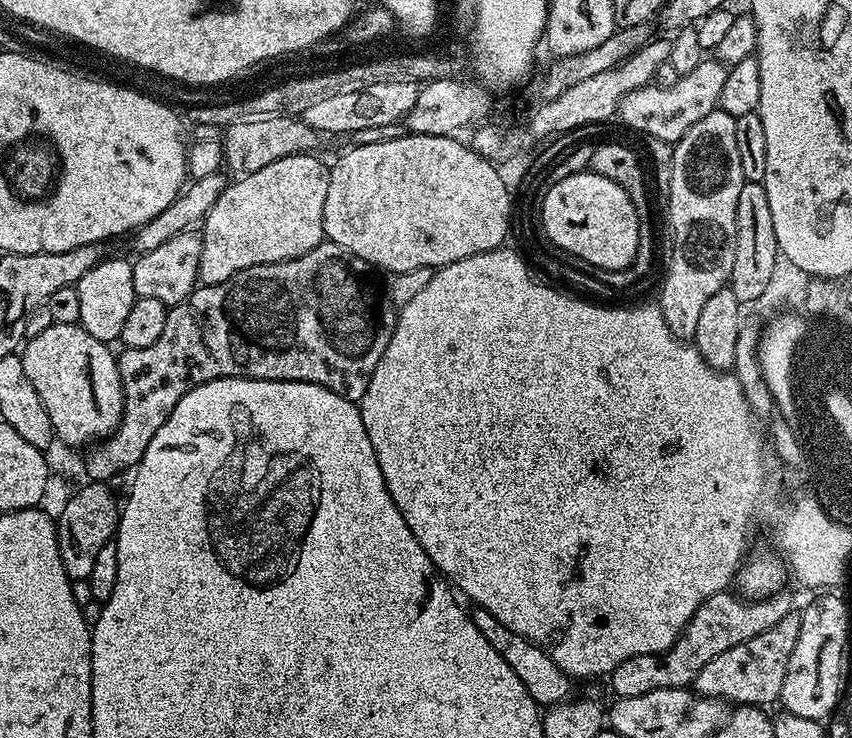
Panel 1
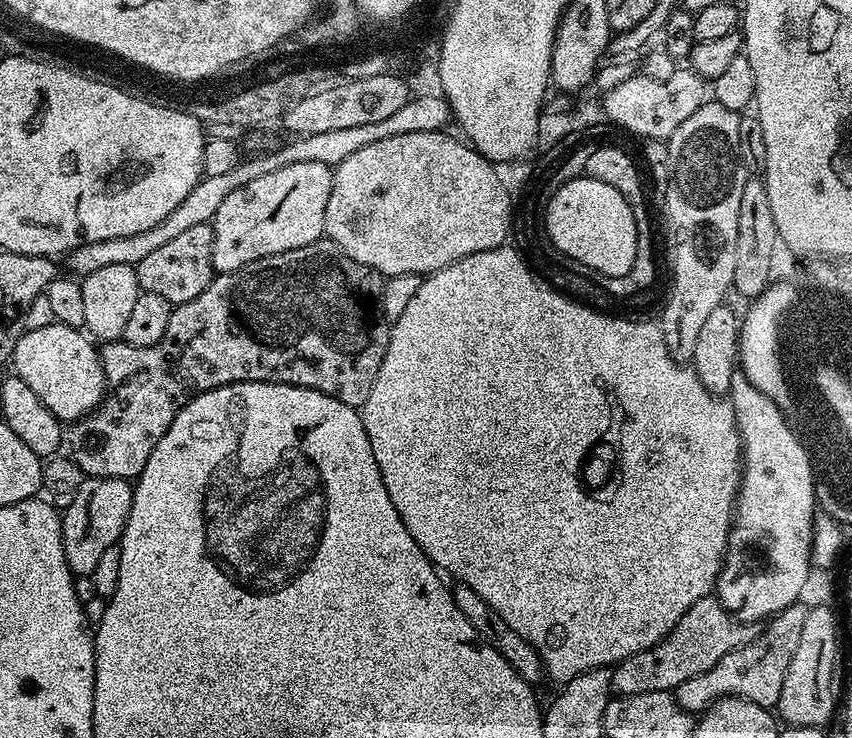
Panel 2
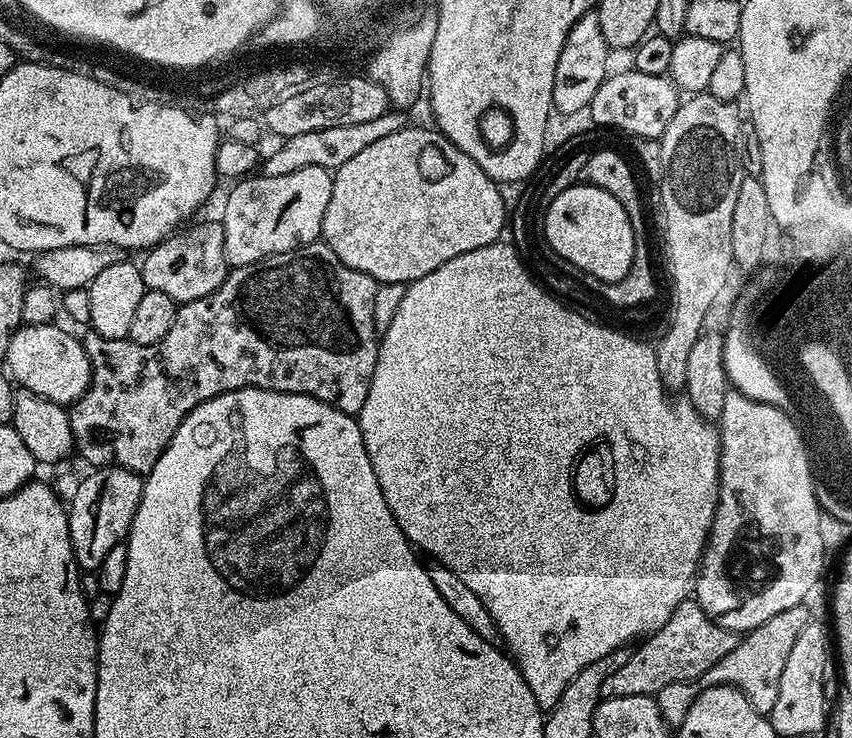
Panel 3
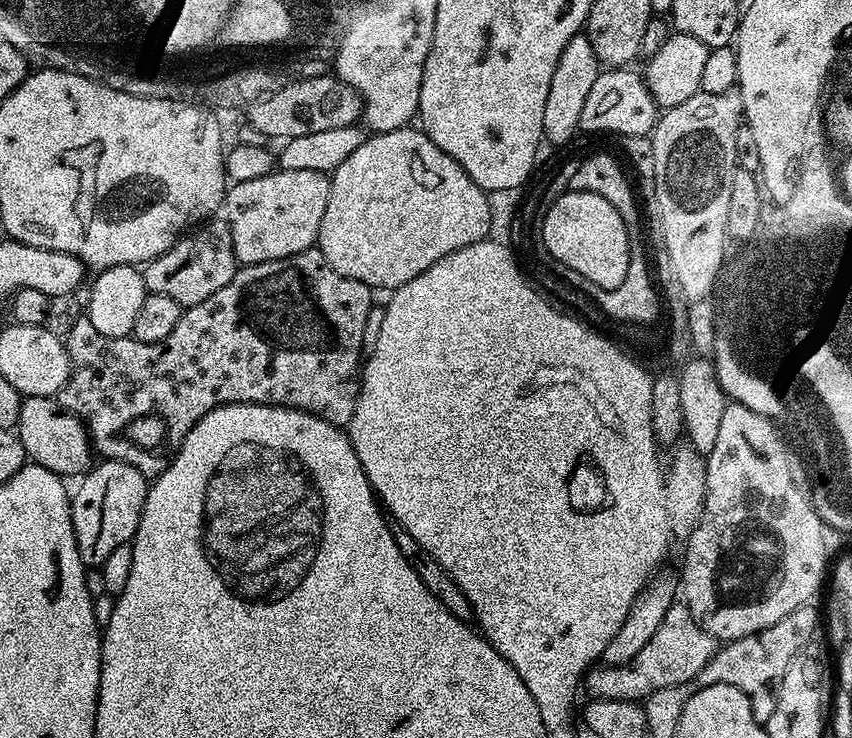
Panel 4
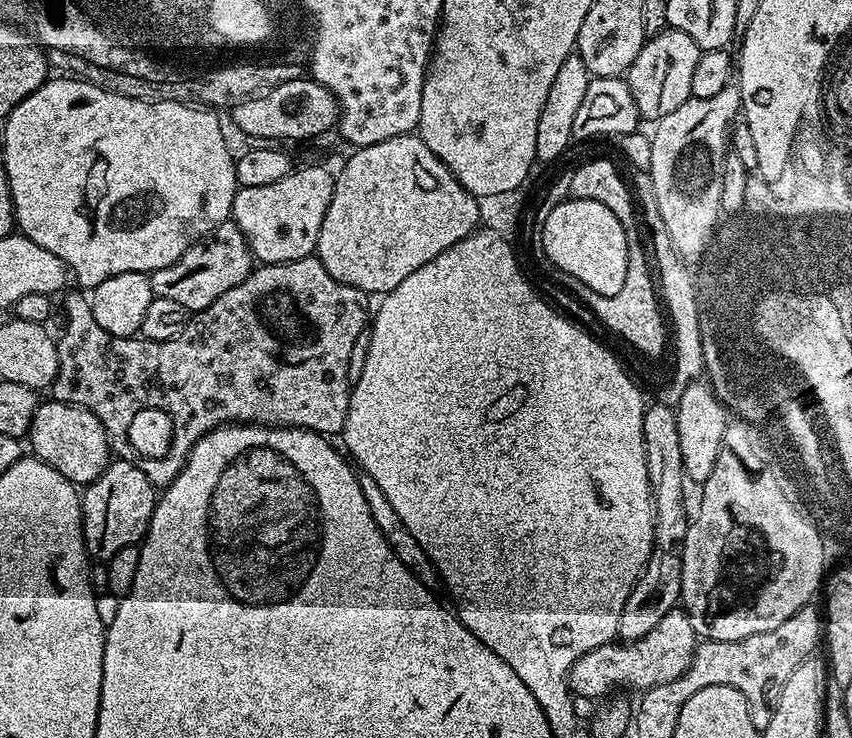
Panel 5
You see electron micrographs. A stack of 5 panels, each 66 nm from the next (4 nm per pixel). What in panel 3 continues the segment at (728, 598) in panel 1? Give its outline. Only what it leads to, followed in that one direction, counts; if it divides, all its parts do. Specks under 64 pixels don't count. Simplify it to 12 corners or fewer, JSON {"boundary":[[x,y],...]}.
{"boundary":[[694,598],[602,682],[603,698],[655,696],[718,666],[741,633]]}

